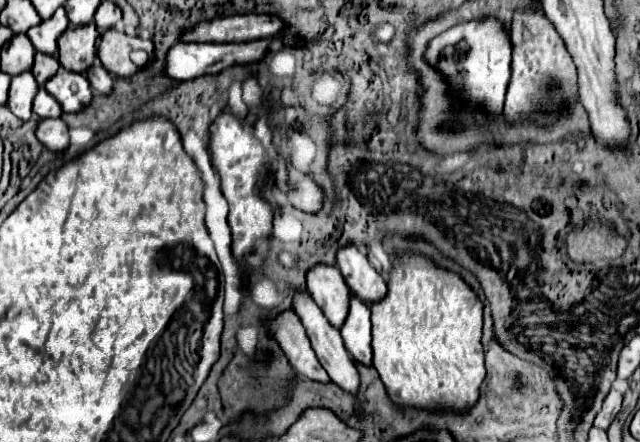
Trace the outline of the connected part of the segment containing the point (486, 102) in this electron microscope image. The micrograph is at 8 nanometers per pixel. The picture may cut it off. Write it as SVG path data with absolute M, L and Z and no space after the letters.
M484 18L454 26L446 34L440 34L440 38L432 40L424 56L460 88L460 94L466 96L470 104L480 104L484 110L500 114L510 80L510 52L512 44L502 24L498 20Z

